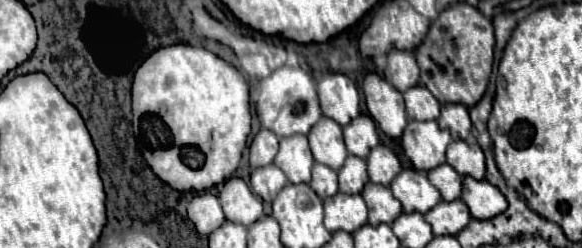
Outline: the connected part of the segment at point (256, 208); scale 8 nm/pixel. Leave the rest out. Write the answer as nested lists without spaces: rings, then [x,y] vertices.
[[[231,178],[225,182],[219,194],[219,202],[225,212],[225,218],[245,228],[257,222],[257,218],[265,216],[261,200],[255,198],[255,194],[249,190],[249,186],[241,178]]]

